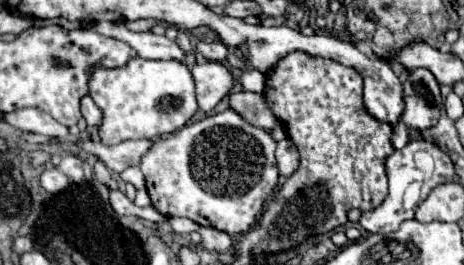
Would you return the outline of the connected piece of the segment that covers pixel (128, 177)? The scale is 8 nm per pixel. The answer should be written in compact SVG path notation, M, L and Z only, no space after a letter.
M131 166L131 168L125 168L123 172L121 172L121 180L123 182L131 182L137 190L139 188L145 188L145 180L143 180L143 174L139 172L139 168L137 166Z

